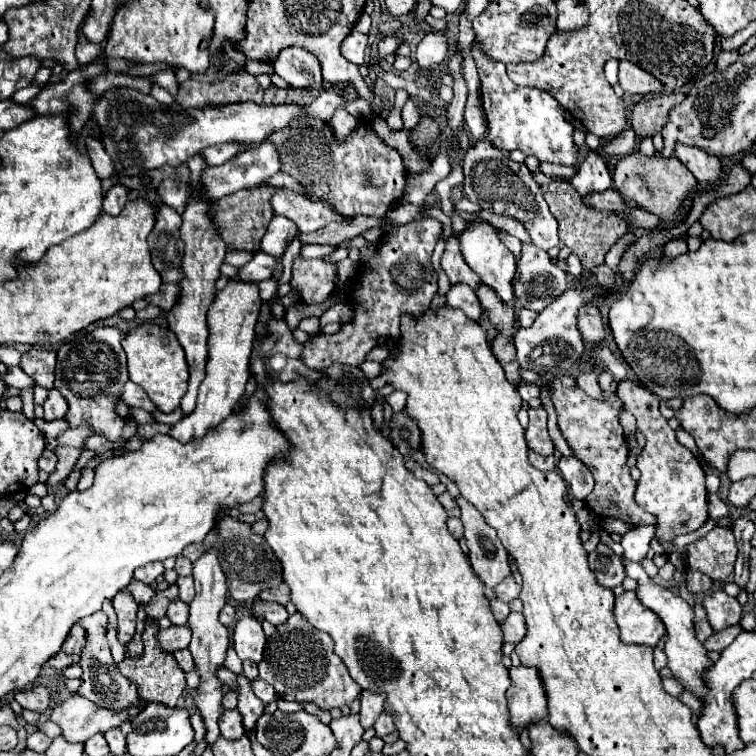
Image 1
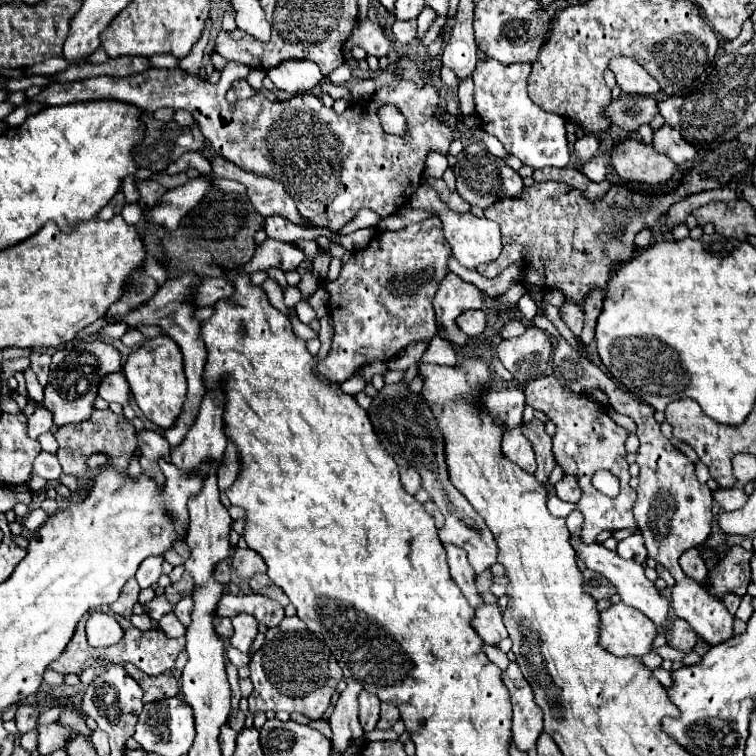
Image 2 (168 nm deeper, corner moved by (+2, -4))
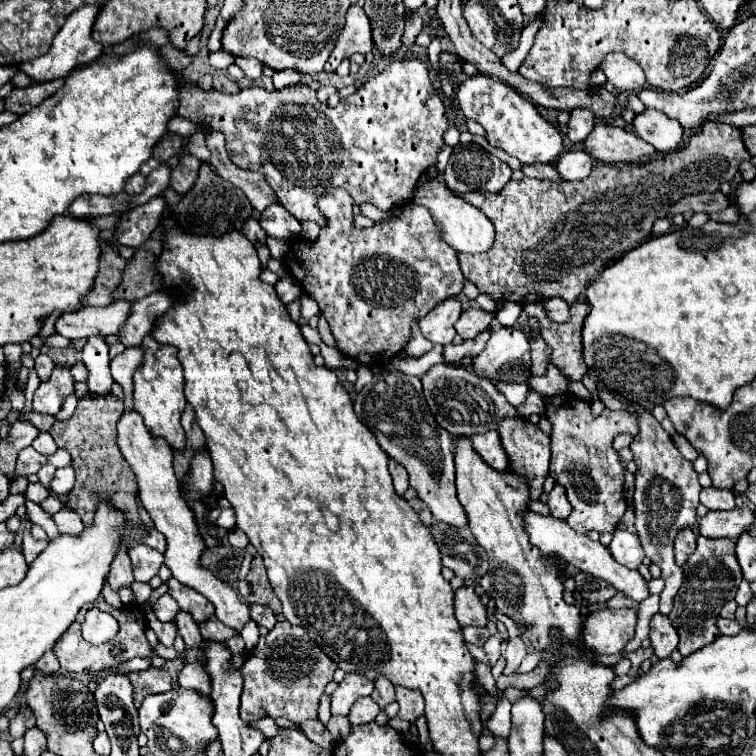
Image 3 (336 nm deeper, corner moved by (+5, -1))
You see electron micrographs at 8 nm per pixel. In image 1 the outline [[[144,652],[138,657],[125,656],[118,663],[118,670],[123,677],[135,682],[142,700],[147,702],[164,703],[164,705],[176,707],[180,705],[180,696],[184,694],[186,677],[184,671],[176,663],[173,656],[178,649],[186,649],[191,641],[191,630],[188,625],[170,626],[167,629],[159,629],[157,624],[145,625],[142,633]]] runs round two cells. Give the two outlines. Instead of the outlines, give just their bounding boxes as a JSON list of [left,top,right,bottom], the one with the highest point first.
[[117,623,186,707],[156,625,191,654]]

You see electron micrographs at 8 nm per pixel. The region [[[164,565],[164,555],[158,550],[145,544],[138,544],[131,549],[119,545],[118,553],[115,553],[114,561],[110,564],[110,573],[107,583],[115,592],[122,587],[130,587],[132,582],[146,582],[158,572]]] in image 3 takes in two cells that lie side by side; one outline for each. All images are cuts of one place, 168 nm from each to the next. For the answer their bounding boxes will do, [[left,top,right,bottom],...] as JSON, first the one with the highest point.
[[128,543,164,583],[107,544,134,592]]

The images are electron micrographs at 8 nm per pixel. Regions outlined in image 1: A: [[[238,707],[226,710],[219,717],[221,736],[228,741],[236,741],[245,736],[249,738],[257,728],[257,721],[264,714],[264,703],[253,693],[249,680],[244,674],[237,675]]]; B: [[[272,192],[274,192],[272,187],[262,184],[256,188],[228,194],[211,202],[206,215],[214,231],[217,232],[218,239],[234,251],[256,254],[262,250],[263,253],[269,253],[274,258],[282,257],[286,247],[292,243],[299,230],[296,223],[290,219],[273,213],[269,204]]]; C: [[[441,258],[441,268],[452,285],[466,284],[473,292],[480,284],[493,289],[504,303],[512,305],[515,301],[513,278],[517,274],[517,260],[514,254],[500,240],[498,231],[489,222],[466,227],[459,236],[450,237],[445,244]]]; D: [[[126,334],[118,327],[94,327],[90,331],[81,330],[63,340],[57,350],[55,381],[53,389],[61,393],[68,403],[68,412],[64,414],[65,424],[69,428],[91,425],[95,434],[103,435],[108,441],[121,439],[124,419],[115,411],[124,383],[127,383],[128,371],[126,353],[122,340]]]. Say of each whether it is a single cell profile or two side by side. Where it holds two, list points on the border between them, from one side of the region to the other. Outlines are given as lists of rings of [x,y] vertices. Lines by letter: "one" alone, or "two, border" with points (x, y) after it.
A: two, border (238, 709), (240, 723), (245, 735)
B: two, border (274, 214), (267, 222), (265, 232), (261, 237), (259, 244), (261, 249)
C: two, border (459, 236), (458, 242), (462, 258), (482, 283)
D: one

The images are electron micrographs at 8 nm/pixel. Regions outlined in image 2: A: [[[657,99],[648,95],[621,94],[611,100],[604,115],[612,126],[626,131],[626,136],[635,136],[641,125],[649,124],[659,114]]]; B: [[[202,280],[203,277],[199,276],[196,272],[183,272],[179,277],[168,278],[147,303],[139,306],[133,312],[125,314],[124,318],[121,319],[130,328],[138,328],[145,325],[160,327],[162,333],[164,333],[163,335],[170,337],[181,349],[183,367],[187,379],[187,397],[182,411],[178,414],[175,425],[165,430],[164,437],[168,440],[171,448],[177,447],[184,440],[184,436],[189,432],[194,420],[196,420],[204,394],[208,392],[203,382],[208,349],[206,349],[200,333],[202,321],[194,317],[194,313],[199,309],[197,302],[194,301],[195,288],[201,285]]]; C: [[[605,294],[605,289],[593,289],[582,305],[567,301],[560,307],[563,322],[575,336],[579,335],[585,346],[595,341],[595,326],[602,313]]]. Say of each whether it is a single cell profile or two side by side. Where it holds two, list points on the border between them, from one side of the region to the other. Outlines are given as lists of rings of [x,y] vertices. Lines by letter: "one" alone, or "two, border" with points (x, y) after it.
A: one
B: one
C: two, border (582, 305), (584, 314), (583, 324), (581, 332), (578, 334)

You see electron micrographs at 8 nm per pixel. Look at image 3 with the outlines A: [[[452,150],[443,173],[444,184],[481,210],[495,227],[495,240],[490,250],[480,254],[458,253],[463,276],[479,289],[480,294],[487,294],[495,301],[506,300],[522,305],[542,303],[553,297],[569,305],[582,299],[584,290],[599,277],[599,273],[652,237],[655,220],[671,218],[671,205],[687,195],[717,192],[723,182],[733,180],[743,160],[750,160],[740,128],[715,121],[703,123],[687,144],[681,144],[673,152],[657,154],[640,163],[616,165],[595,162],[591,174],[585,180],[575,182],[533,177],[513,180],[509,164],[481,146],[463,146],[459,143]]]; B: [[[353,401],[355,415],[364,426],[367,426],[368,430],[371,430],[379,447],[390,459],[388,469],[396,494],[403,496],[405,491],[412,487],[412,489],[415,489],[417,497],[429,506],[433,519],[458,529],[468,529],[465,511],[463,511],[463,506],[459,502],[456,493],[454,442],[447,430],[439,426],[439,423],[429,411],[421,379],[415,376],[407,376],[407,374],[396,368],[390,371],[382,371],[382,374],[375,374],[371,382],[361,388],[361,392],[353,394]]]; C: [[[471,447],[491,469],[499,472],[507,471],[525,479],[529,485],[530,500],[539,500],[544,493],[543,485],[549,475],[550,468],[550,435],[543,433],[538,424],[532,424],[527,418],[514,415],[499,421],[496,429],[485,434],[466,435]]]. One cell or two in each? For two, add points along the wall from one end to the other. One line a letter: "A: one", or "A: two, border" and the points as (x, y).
A: two, border (510, 178), (497, 191), (473, 190), (461, 194)
B: two, border (390, 459), (394, 459), (406, 471), (410, 486)
C: two, border (496, 429), (500, 444), (506, 455), (506, 470)

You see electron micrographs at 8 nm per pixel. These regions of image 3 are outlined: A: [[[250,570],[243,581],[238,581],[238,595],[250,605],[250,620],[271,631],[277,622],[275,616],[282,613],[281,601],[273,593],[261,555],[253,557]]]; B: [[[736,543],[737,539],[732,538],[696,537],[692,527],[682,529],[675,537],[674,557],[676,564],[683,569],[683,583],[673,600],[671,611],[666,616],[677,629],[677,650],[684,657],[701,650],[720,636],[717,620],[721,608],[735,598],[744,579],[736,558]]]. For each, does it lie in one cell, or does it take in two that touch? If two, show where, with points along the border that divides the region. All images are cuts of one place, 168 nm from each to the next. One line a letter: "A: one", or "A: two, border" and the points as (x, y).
A: two, border (250, 605), (255, 603), (262, 604), (268, 607), (275, 615)
B: two, border (697, 537), (694, 549), (682, 566)

